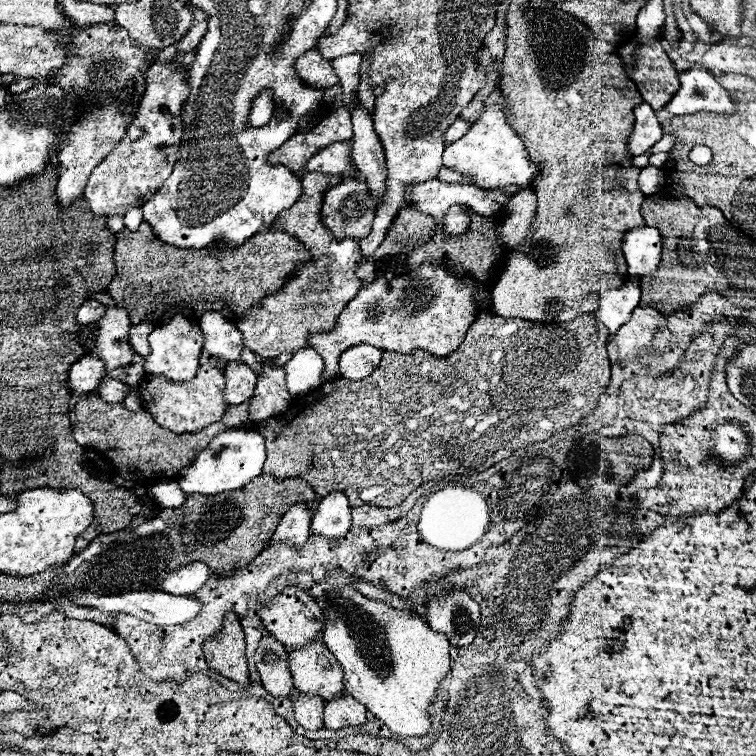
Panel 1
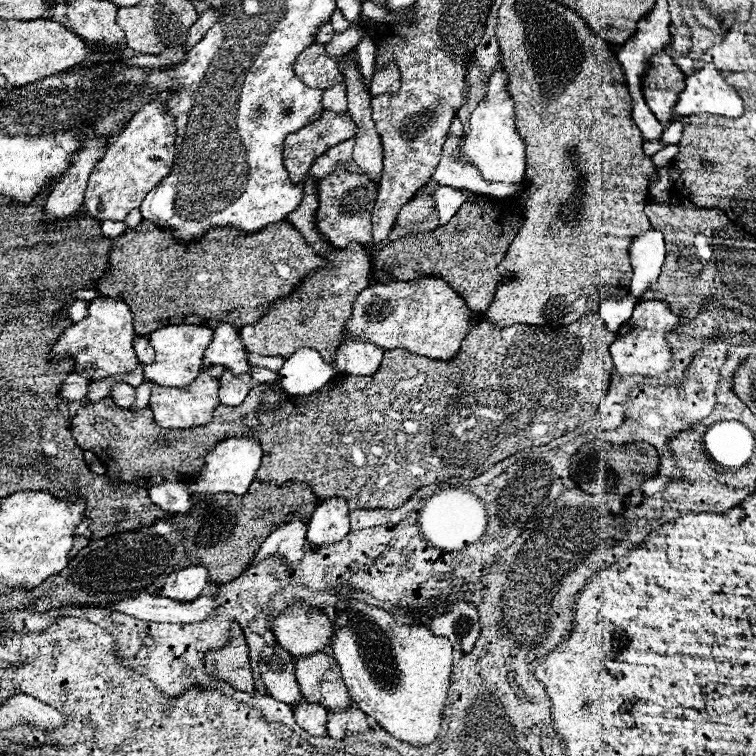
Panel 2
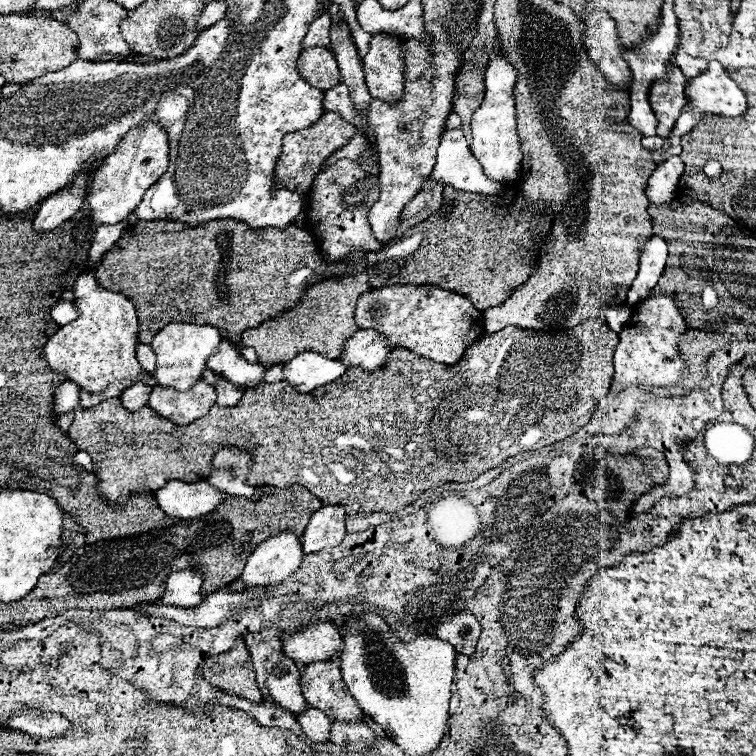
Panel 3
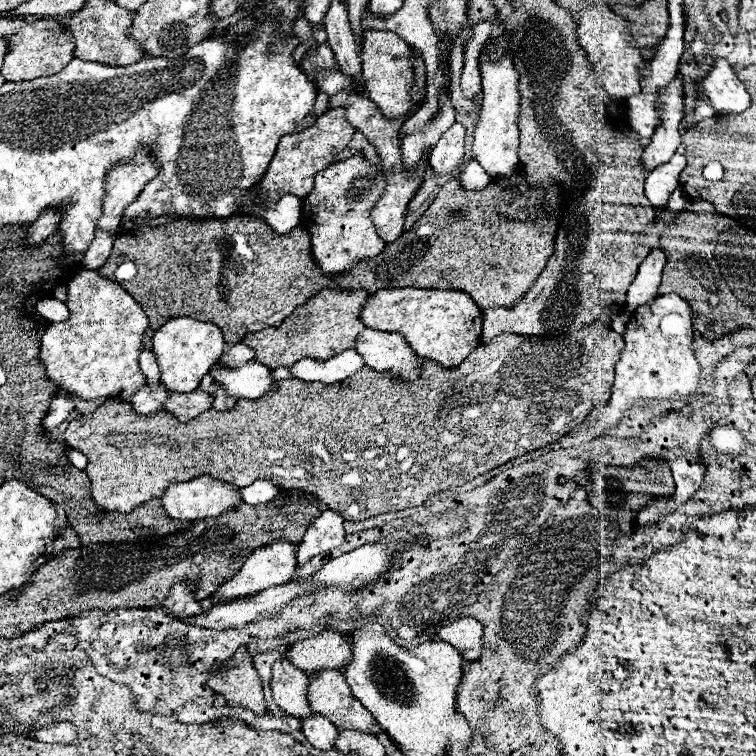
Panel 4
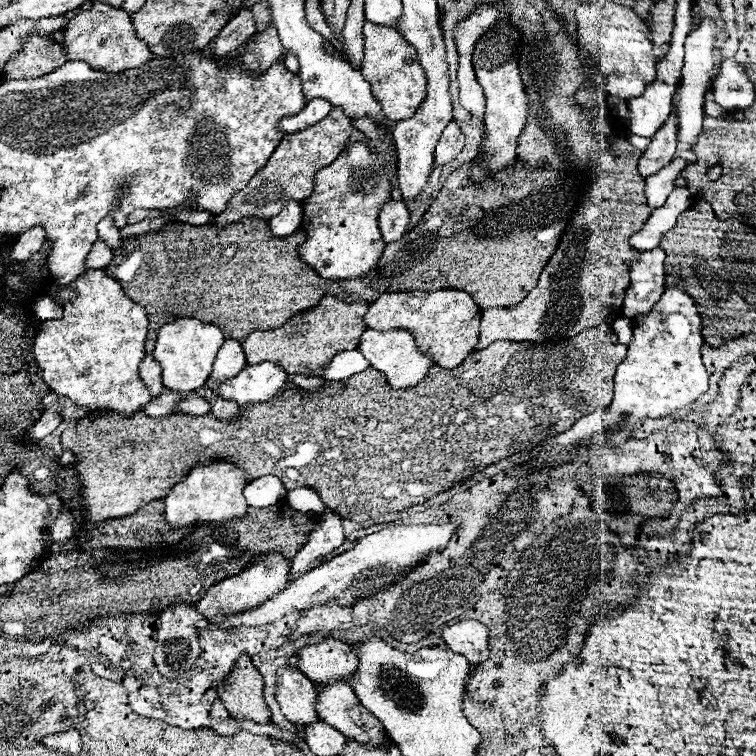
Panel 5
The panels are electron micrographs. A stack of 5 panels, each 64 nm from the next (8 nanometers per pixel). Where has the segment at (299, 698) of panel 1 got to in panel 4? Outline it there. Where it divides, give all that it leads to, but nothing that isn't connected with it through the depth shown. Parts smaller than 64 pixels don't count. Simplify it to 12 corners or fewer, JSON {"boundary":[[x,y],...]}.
{"boundary":[[322,714],[302,718],[302,732],[318,750],[330,750],[336,726]]}

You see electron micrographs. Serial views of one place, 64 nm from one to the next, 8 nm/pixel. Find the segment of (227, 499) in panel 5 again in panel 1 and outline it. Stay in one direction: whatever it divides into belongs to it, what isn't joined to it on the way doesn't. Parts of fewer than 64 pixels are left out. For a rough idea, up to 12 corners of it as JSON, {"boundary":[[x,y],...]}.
{"boundary":[[160,480],[148,496],[162,508],[180,508],[186,494],[174,480]]}

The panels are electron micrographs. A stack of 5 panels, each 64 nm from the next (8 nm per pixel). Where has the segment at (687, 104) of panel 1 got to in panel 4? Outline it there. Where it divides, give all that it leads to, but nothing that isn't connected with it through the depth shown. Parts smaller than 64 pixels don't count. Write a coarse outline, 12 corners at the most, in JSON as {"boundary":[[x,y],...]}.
{"boundary":[[720,58],[698,82],[716,114],[750,106],[734,68]]}

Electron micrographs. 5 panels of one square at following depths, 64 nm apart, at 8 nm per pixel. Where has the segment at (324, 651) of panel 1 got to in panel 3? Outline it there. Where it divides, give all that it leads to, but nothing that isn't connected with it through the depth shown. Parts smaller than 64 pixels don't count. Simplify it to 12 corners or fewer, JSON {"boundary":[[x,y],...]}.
{"boundary":[[320,660],[300,666],[310,706],[328,718],[362,720],[340,668]]}

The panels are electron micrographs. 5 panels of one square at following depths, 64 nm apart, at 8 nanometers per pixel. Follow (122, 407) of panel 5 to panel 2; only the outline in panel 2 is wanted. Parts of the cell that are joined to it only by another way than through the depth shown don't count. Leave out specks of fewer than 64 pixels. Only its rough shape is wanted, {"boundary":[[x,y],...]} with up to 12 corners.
{"boundary":[[92,300],[54,356],[72,356],[94,380],[134,370],[132,312],[122,300]]}

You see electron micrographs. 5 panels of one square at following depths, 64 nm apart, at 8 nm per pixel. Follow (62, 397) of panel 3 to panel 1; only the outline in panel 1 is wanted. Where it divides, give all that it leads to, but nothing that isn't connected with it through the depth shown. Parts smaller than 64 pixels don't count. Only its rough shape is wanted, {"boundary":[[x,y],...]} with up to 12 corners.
{"boundary":[[82,356],[70,368],[70,388],[92,392],[106,376],[98,356]]}

